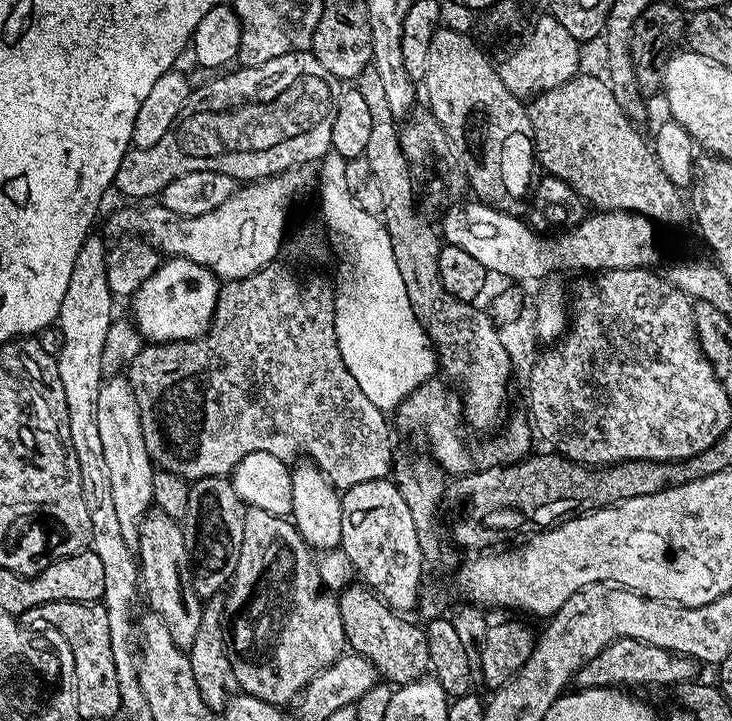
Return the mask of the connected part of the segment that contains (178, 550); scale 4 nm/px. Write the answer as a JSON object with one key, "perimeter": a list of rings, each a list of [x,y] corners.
{"perimeter":[[[155,510],[145,512],[140,519],[138,534],[138,580],[142,592],[148,595],[147,607],[156,612],[166,622],[170,638],[179,648],[191,648],[198,635],[198,626],[202,626],[204,604],[196,595],[190,580],[190,541],[181,521],[170,518]]]}

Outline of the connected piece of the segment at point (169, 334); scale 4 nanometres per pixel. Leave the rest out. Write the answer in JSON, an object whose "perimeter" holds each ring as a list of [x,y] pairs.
{"perimeter":[[[168,258],[130,297],[130,316],[145,341],[170,344],[173,340],[199,340],[212,325],[221,281],[198,262]]]}

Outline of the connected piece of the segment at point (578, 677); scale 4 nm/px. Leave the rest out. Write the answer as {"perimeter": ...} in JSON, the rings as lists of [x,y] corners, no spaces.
{"perimeter":[[[622,638],[621,640],[615,640],[610,646],[606,646],[606,650],[594,654],[594,658],[590,658],[590,662],[586,662],[576,672],[574,682],[582,690],[628,686],[624,684],[672,684],[672,686],[679,686],[697,679],[696,668],[698,669],[697,661],[693,660],[690,656],[682,656],[669,649],[659,648],[658,646],[647,644],[634,638]]]}

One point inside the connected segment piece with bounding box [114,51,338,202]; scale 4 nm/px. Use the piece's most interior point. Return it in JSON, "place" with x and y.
{"place":[257,122]}

